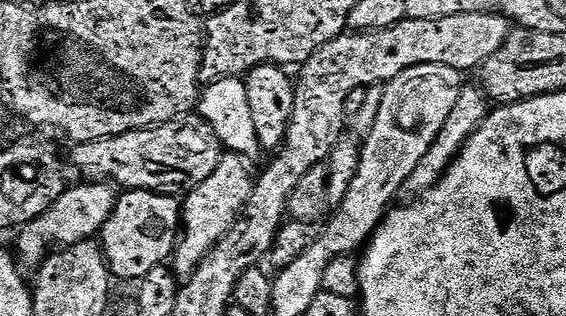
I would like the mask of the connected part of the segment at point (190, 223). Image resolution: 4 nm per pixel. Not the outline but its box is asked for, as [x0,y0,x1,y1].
[171,153,255,275]

